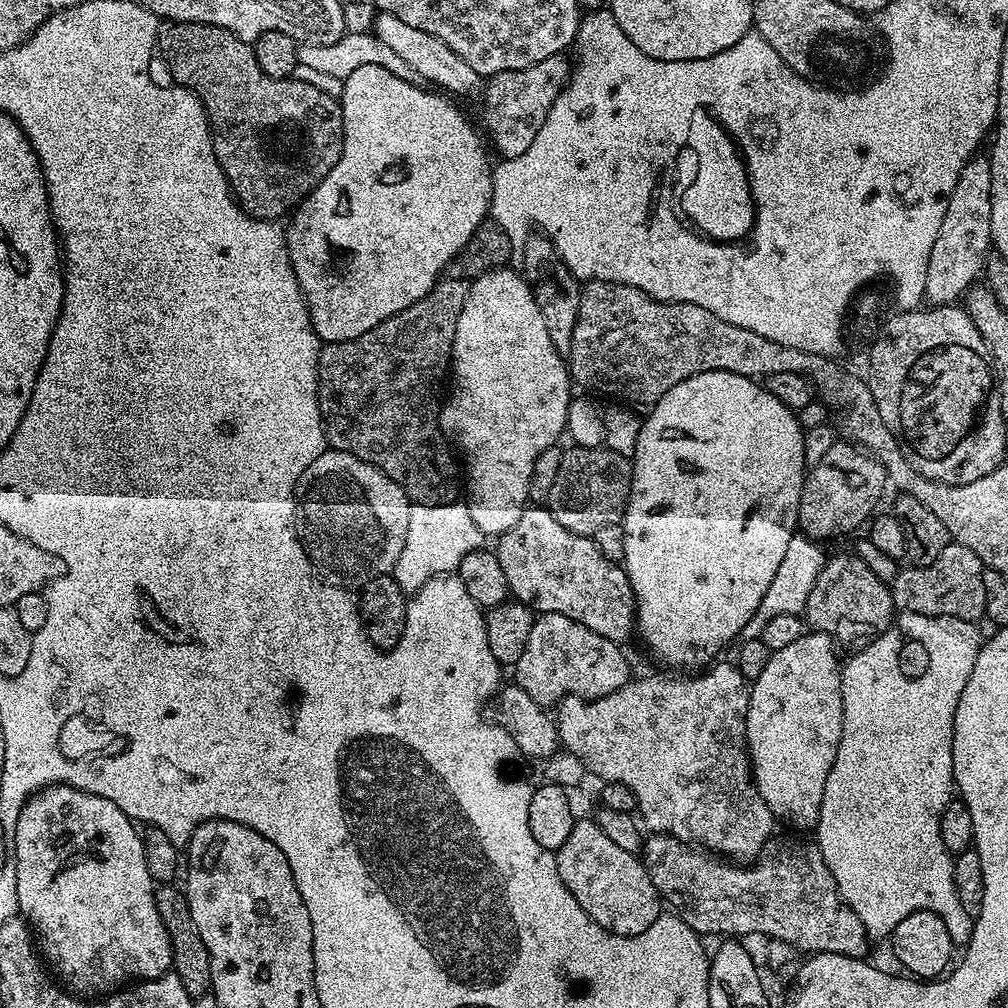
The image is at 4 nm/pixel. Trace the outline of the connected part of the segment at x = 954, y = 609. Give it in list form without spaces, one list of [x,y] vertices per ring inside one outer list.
[[[949,542],[930,566],[904,566],[891,577],[892,603],[905,614],[953,616],[959,620],[983,621],[986,616],[985,567],[974,550]]]

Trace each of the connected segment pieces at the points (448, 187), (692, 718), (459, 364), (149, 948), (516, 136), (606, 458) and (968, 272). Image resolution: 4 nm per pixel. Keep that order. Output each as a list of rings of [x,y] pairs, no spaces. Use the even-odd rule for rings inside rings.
[[[382,65],[360,66],[349,77],[344,78],[343,82],[344,89],[338,98],[344,119],[342,154],[330,170],[330,174],[326,174],[326,178],[322,178],[322,182],[318,182],[318,186],[300,201],[298,207],[291,213],[292,225],[287,225],[286,228],[288,257],[298,278],[298,286],[304,295],[312,329],[320,335],[324,344],[358,338],[366,334],[366,330],[374,330],[374,326],[386,322],[386,318],[405,312],[410,306],[414,306],[414,302],[422,299],[434,287],[436,281],[441,279],[448,264],[462,251],[466,242],[470,242],[474,230],[478,230],[478,226],[489,219],[494,187],[494,168],[491,163],[488,165],[488,156],[484,153],[485,141],[481,133],[479,131],[476,133],[472,129],[471,122],[447,100],[449,99],[447,95],[429,90],[419,83],[404,81],[397,74],[384,69]]]
[[[713,663],[705,667],[702,674],[668,674],[672,676],[644,676],[641,680],[629,679],[626,686],[614,690],[597,700],[584,700],[581,696],[567,696],[554,708],[556,733],[561,745],[569,753],[579,756],[585,769],[589,773],[601,776],[601,781],[622,782],[622,786],[630,786],[630,790],[636,799],[636,812],[642,821],[643,827],[652,834],[673,836],[679,840],[685,840],[688,844],[695,844],[708,851],[717,853],[725,858],[731,858],[736,862],[751,862],[755,860],[760,849],[767,840],[774,835],[774,817],[771,810],[762,802],[762,794],[758,794],[756,781],[752,779],[752,762],[748,755],[748,739],[746,739],[746,710],[748,709],[749,681],[738,671],[735,663]]]
[[[512,266],[483,272],[468,284],[468,297],[454,330],[450,380],[451,376],[452,394],[448,401],[443,401],[440,409],[440,431],[464,458],[462,468],[468,474],[466,503],[470,518],[474,518],[474,526],[478,526],[485,537],[498,538],[522,518],[529,503],[534,462],[538,462],[542,450],[553,447],[556,439],[565,435],[567,412],[574,397],[569,365],[554,342],[550,342],[546,322],[542,322],[542,310],[538,310],[538,302],[534,302],[532,287]]]
[[[54,784],[50,788],[41,788],[35,796],[28,797],[26,806],[22,808],[22,814],[18,814],[16,833],[14,834],[14,855],[16,857],[18,902],[20,903],[19,915],[30,925],[34,933],[35,943],[38,945],[39,955],[46,961],[47,967],[49,969],[56,968],[55,975],[57,977],[64,976],[63,983],[73,993],[108,994],[113,990],[123,989],[133,982],[156,980],[163,972],[169,971],[172,967],[170,938],[166,926],[158,914],[156,888],[147,869],[146,854],[143,852],[143,839],[138,830],[136,833],[136,828],[137,825],[134,821],[125,812],[118,810],[118,806],[114,806],[114,802],[110,802],[110,798],[102,798],[98,794],[83,792],[77,788],[71,788],[68,784]]]
[[[567,55],[551,56],[529,68],[522,70],[506,70],[502,74],[491,77],[483,85],[482,97],[484,105],[480,108],[480,116],[484,119],[483,131],[488,131],[487,139],[501,153],[503,159],[513,160],[523,154],[530,142],[542,130],[542,122],[546,122],[546,114],[550,114],[550,106],[554,106],[556,96],[570,75],[570,60]]]
[[[571,445],[563,451],[546,504],[554,518],[572,533],[591,536],[599,527],[618,524],[627,511],[632,489],[631,459],[606,447]]]
[[[977,154],[966,162],[962,174],[948,199],[946,214],[942,218],[942,230],[934,238],[934,250],[930,250],[930,266],[926,266],[927,303],[932,306],[952,306],[968,289],[981,279],[985,271],[990,249],[990,206],[992,205],[992,161],[987,155]]]

